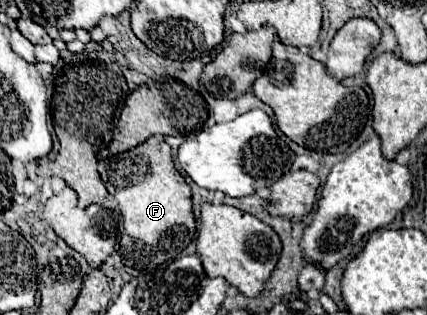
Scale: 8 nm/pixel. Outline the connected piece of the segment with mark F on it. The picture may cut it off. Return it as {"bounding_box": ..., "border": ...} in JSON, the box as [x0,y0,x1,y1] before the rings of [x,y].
{"bounding_box":[98,135,196,271],"border":[[[154,135],[142,145],[106,157],[98,165],[108,193],[118,201],[124,219],[124,235],[120,239],[122,263],[132,269],[152,271],[158,265],[176,259],[194,239],[196,221],[192,215],[192,193],[184,177],[172,163],[170,145]]]}

